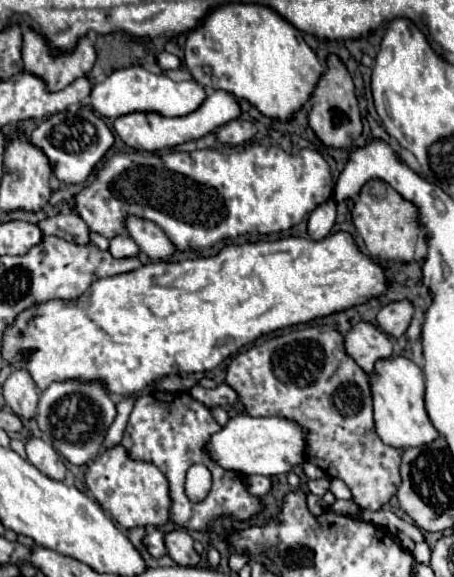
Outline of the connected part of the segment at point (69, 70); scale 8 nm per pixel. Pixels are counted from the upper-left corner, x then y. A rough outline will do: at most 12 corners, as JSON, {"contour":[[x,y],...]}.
{"contour":[[31,27],[23,31],[23,65],[59,91],[95,63],[89,37],[75,51],[51,55]]}

